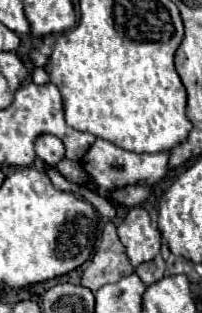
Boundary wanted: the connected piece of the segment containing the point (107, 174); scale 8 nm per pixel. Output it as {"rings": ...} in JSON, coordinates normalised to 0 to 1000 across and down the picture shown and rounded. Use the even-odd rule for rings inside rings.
{"rings":[[[475,444],[465,463],[436,476],[436,489],[406,502],[406,540],[436,559],[436,604],[475,610],[495,629],[535,636],[535,623],[574,604],[604,604],[624,591],[673,591],[673,585],[723,585],[723,591],[762,591],[772,578],[792,578],[822,546],[832,546],[832,495],[822,482],[792,489],[653,489],[653,482],[614,482],[515,444]]]}

